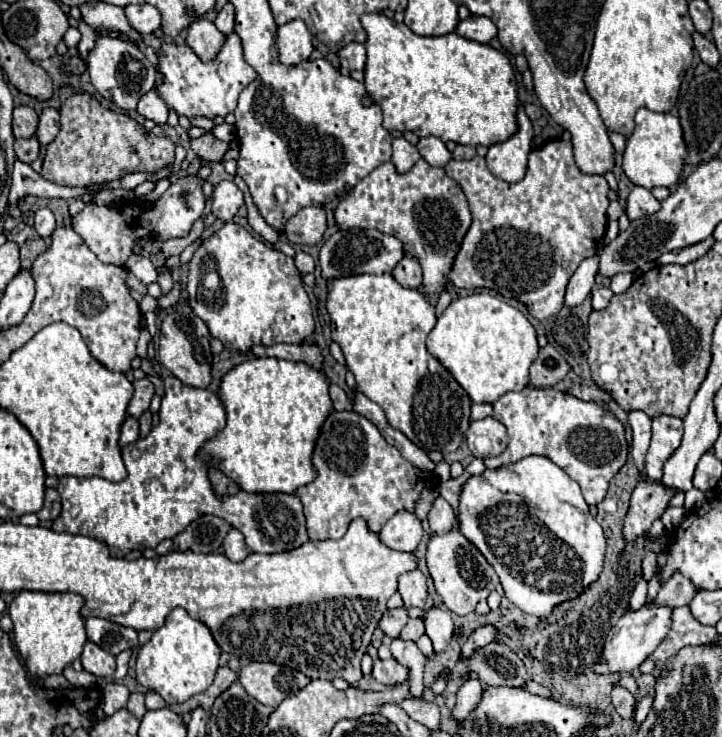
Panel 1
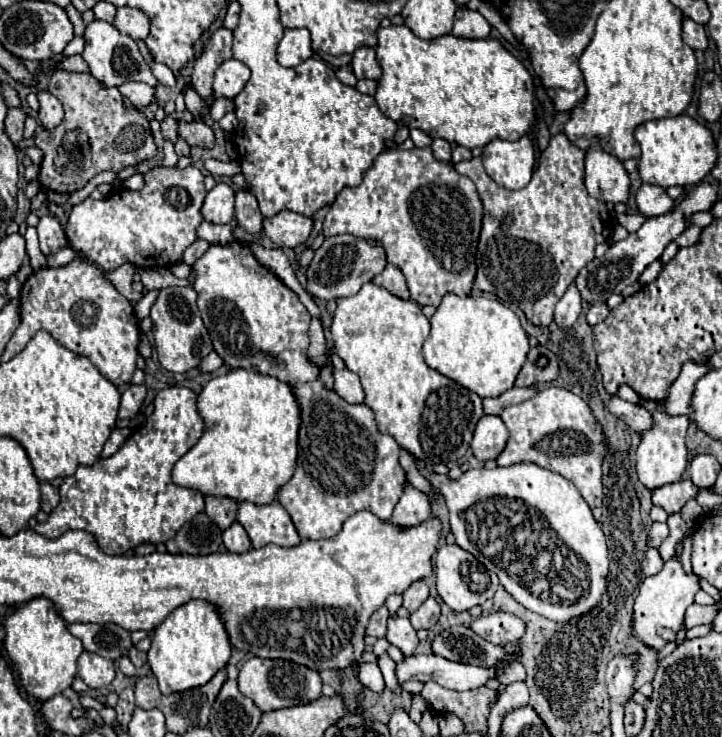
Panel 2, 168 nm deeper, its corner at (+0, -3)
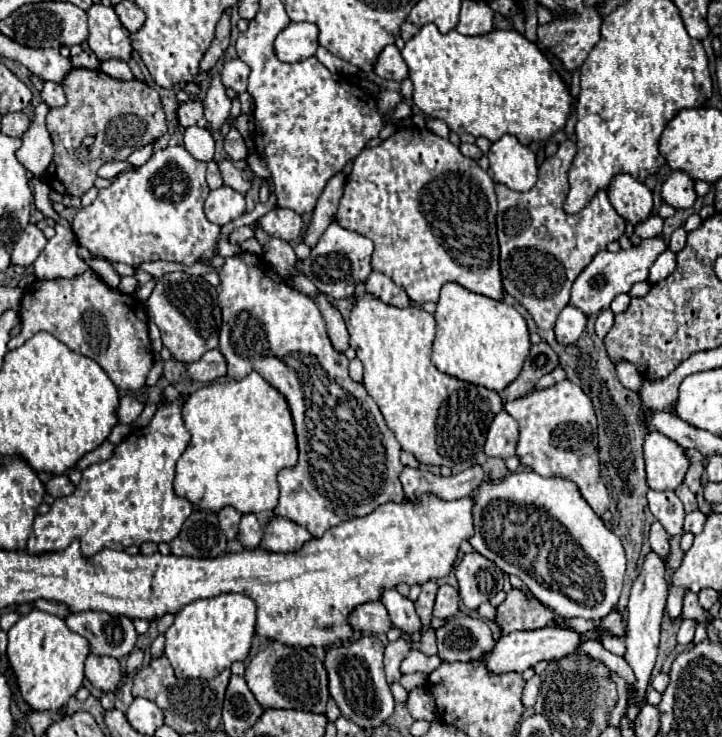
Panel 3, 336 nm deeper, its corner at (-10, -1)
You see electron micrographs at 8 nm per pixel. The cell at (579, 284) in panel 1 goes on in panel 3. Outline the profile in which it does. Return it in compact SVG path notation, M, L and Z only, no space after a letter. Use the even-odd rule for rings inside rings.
M566 306L560 312L556 326L554 326L554 334L556 334L558 344L564 344L564 346L574 344L580 338L584 326L586 326L586 316L578 308Z

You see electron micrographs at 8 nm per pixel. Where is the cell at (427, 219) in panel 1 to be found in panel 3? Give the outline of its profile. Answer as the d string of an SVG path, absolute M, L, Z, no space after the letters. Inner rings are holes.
M400 126L376 148L366 148L356 156L352 172L346 178L336 222L374 242L372 270L392 278L416 304L436 302L446 282L456 282L494 300L502 300L504 296L498 262L494 180L478 162L462 156L458 146L428 128Z

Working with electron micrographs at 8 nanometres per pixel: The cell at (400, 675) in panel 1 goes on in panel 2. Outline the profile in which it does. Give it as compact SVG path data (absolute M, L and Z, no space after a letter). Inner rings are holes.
M428 654L428 656L406 656L402 662L396 664L396 678L400 684L418 680L418 682L438 682L448 690L474 690L484 686L488 680L494 678L490 670L482 670L480 666L458 664L450 662L442 656Z

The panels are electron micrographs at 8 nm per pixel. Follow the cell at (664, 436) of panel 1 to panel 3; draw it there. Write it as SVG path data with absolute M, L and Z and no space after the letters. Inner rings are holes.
M652 430L644 440L648 486L652 490L676 490L686 476L688 458L684 450L664 434Z

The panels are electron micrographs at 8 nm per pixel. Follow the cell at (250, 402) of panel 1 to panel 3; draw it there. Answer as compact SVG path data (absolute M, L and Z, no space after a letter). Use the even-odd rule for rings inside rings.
M252 372L240 382L216 382L192 392L184 402L182 418L192 440L176 464L174 494L186 498L194 508L204 512L220 512L224 506L232 506L240 514L272 512L278 504L276 474L280 468L296 464L298 456L294 424L284 396L280 396L258 372Z

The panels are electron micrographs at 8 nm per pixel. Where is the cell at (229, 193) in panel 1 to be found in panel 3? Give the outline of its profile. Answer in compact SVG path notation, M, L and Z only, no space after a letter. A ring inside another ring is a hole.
M220 186L220 188L212 190L204 204L206 218L218 226L224 226L224 224L240 218L244 212L246 212L244 194L228 188L228 186Z

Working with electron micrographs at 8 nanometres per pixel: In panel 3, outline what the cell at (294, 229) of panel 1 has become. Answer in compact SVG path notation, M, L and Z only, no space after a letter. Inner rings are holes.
M272 208L256 220L256 228L264 230L268 236L290 242L302 234L302 218L288 208Z

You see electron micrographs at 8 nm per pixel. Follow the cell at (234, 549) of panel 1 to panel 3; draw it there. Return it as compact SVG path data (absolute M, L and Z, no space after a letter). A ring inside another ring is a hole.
M244 514L240 520L240 532L238 532L238 540L244 544L244 548L248 548L248 550L258 548L262 534L264 532L262 532L258 518L254 514Z

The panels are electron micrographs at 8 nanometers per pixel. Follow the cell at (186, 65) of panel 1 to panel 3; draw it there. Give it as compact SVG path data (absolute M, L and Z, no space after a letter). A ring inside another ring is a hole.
M236 58L236 60L228 60L224 64L220 78L226 88L232 88L234 92L240 94L248 86L248 72L250 72L250 68L240 58Z

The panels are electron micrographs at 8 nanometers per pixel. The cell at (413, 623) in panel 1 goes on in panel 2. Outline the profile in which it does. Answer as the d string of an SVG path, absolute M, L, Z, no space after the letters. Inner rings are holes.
M428 598L416 612L410 614L410 622L414 630L420 630L420 628L428 630L438 622L438 616L440 616L440 604L434 598Z

